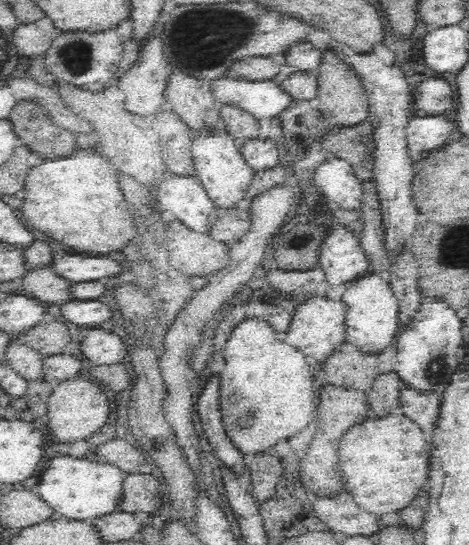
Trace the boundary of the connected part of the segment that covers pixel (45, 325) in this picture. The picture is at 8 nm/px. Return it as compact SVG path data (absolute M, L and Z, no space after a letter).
M45 318L37 326L16 336L16 342L27 345L46 357L66 352L71 336L63 322L53 322L51 318Z

